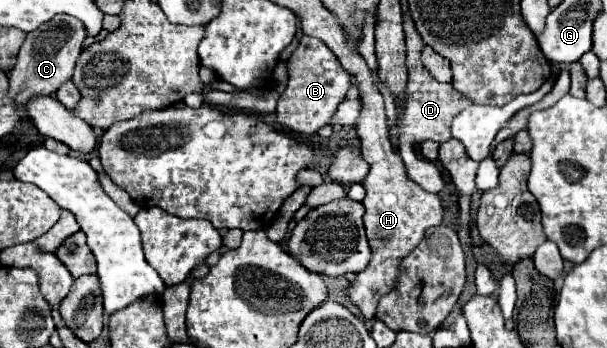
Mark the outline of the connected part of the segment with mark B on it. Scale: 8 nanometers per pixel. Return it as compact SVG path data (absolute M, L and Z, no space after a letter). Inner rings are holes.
M301 37L293 57L287 59L289 85L277 103L277 123L297 135L315 135L319 127L329 125L337 105L351 87L351 75L341 67L329 47L315 37Z

